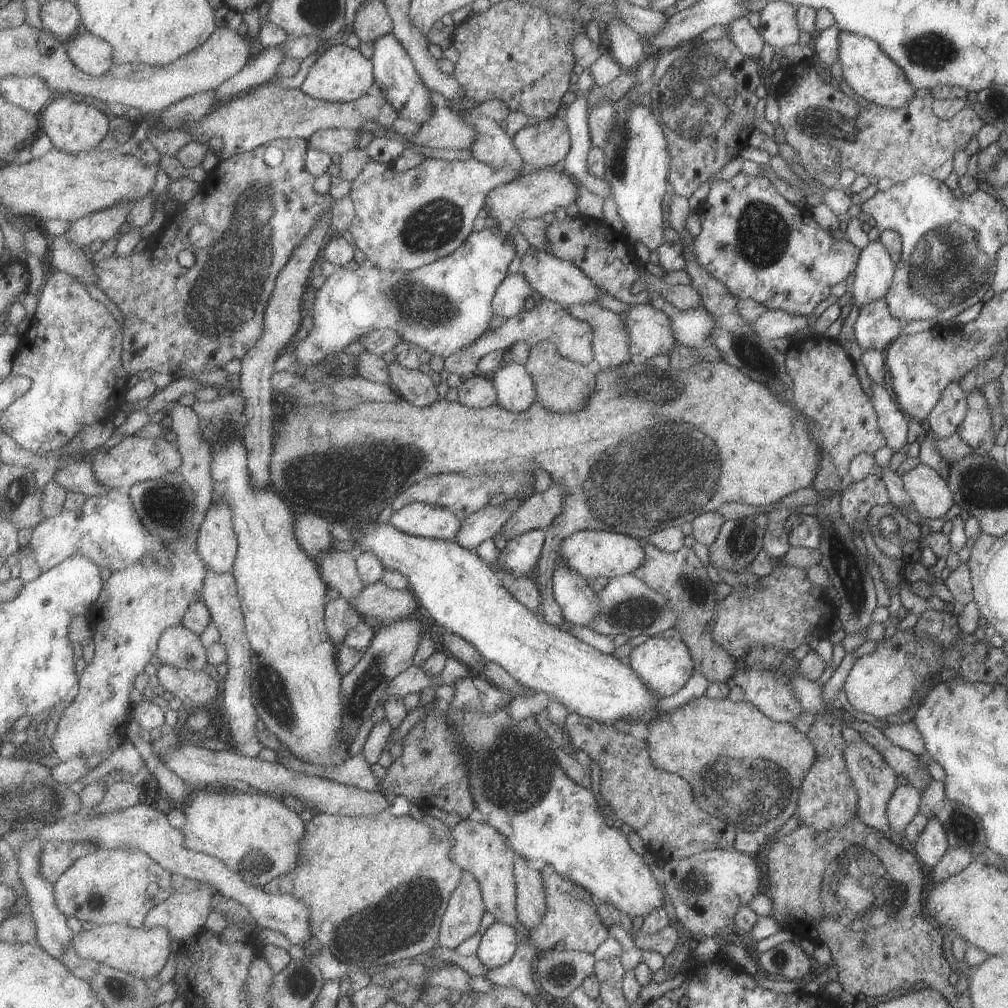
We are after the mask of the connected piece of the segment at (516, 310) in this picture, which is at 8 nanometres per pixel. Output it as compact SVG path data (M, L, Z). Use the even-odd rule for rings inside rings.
M522 271L510 275L500 286L494 299L496 314L508 319L522 314L528 304L528 298L532 298L533 291L532 284Z

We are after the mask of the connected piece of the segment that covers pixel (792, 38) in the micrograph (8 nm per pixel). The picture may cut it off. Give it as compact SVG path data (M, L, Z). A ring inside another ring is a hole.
M768 1L760 12L757 30L765 44L780 50L798 44L801 30L796 18L797 5L782 1Z

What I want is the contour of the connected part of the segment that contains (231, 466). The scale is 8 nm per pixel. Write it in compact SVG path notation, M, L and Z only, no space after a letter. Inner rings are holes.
M242 434L218 436L214 446L214 480L216 494L214 502L226 500L234 510L234 526L240 540L240 556L236 561L235 574L238 578L240 598L246 614L247 628L254 649L254 696L256 708L267 728L281 741L283 747L299 758L318 766L340 766L348 762L350 740L344 732L344 676L340 674L339 647L334 644L328 630L327 596L330 585L323 570L306 550L303 550L296 536L296 514L288 500L273 486L260 490L252 484L250 476L250 450Z

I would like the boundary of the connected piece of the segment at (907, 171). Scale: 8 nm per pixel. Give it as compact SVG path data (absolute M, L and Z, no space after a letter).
M810 61L793 63L785 69L785 74L778 89L779 125L782 126L786 143L796 151L801 164L808 175L829 189L837 188L838 179L844 170L854 170L857 175L891 178L900 183L910 177L924 174L940 181L953 171L956 151L966 148L972 136L984 126L984 120L970 107L963 108L952 118L942 120L933 111L931 91L915 91L914 98L902 108L886 108L874 103L860 106L856 100L847 96L837 84L826 84L817 74Z

